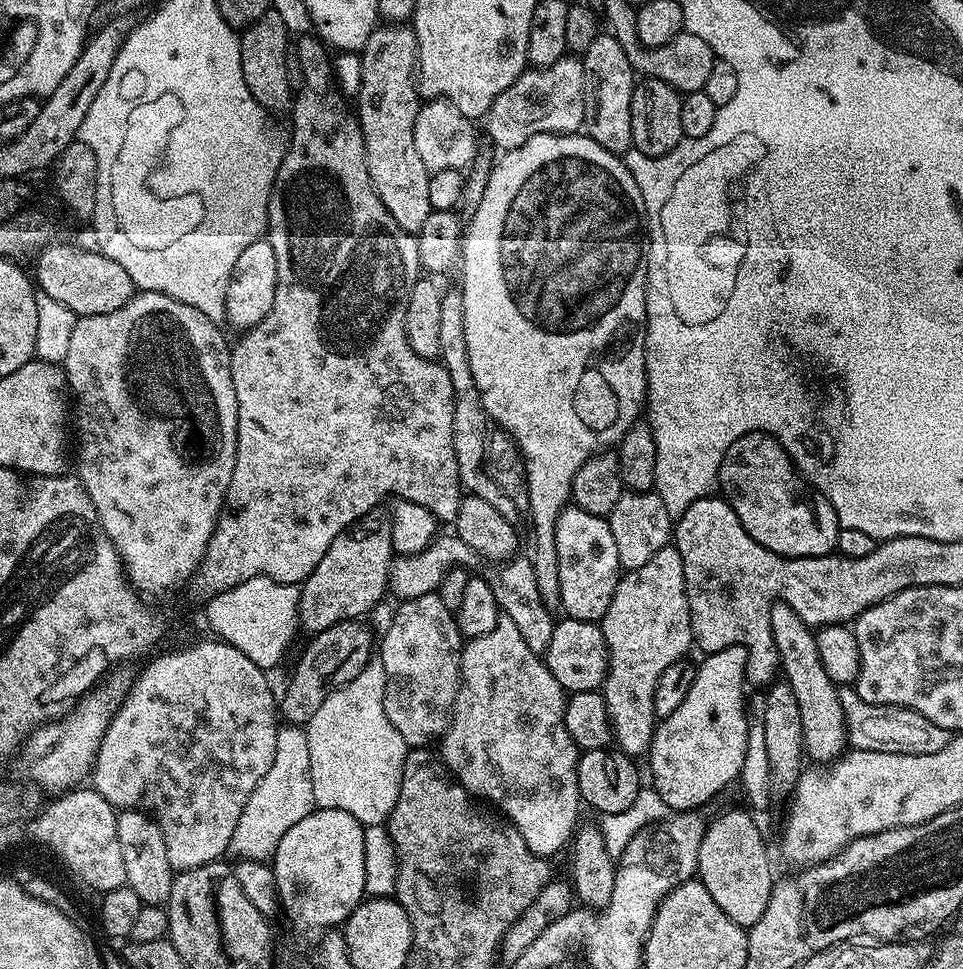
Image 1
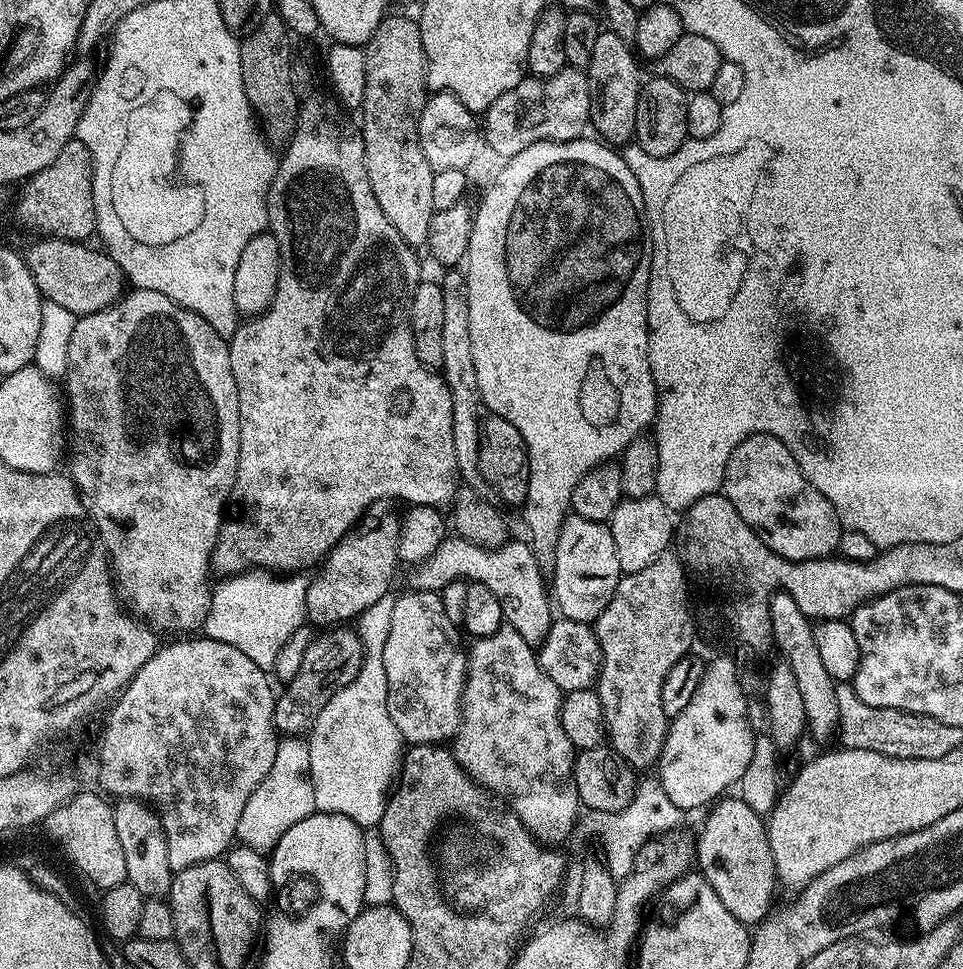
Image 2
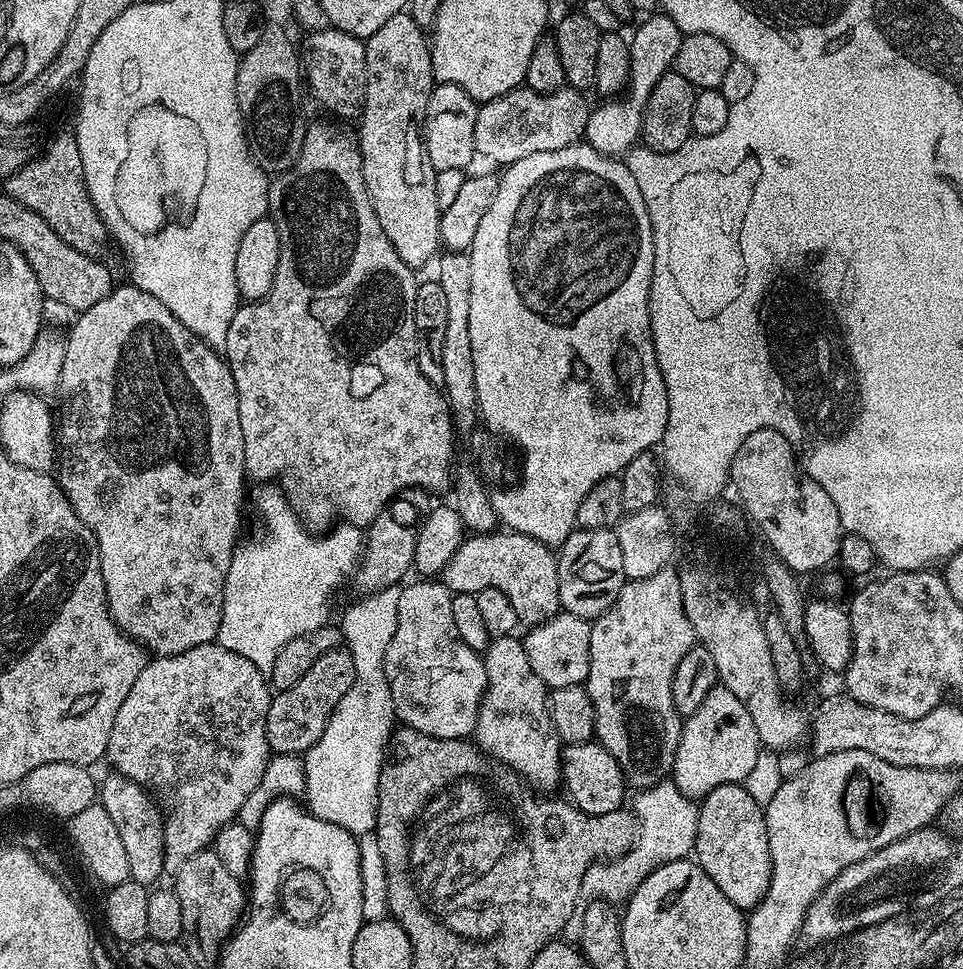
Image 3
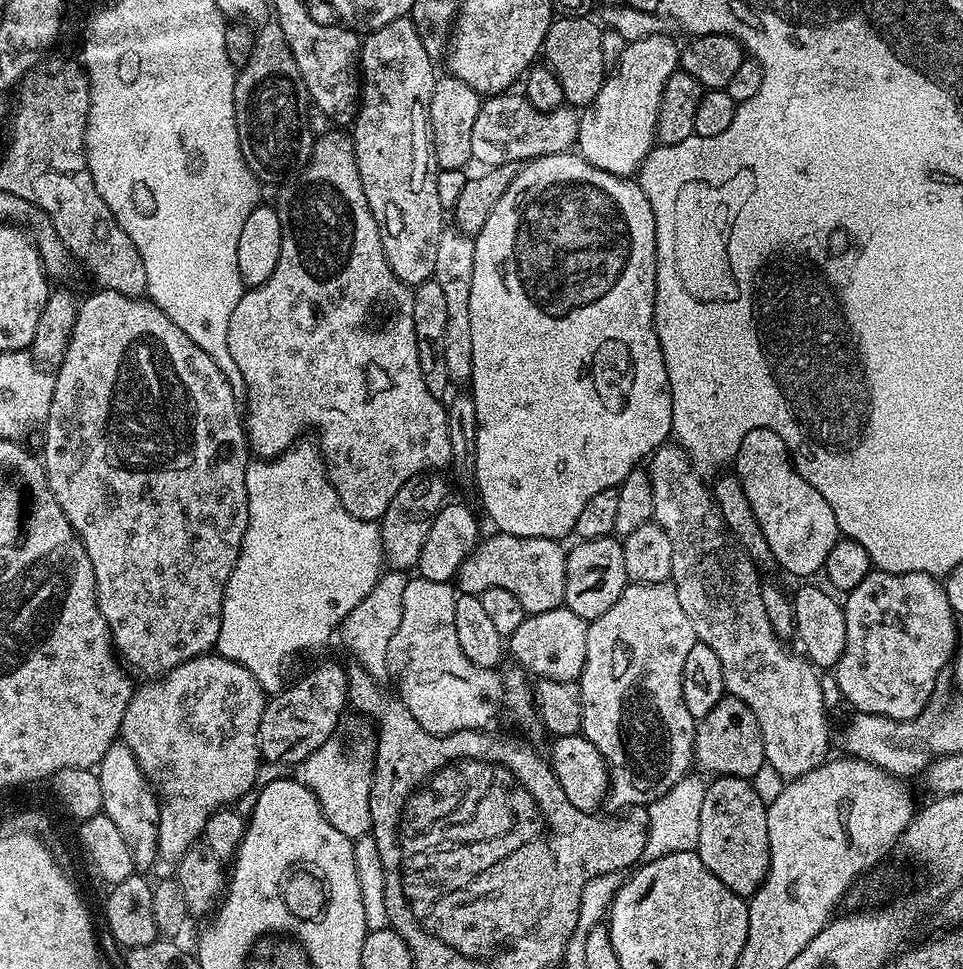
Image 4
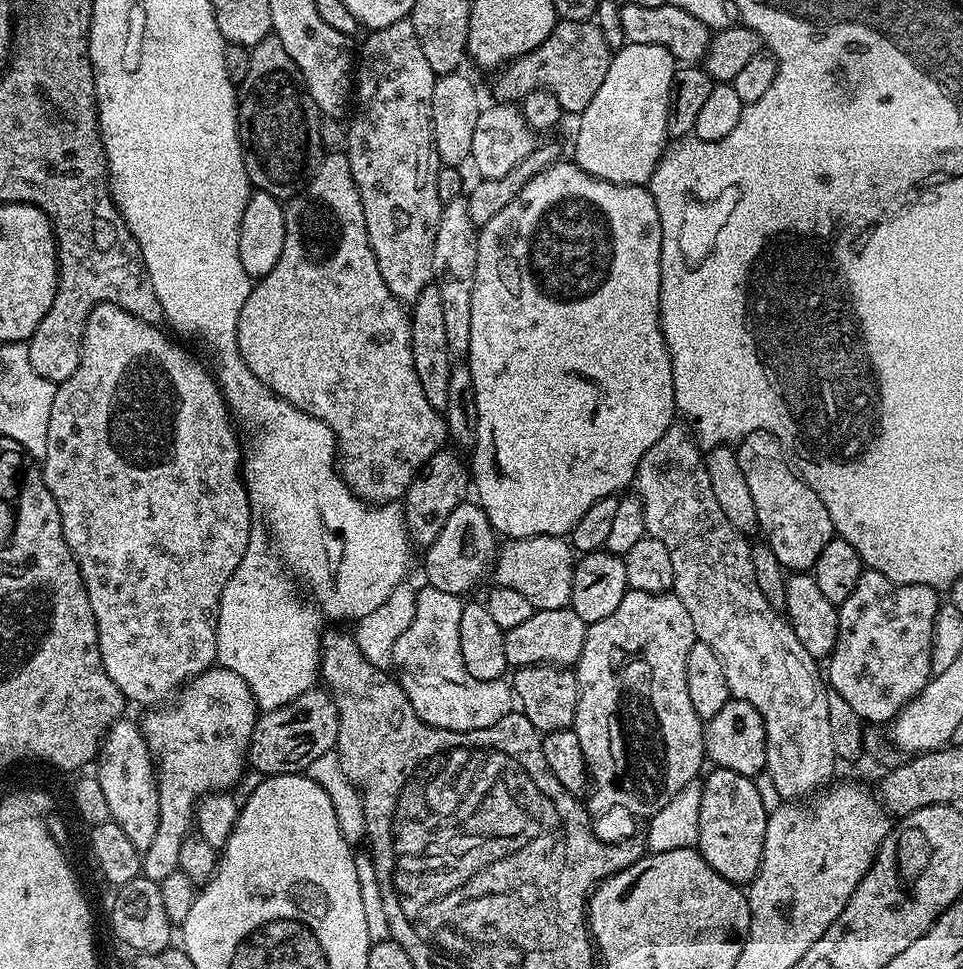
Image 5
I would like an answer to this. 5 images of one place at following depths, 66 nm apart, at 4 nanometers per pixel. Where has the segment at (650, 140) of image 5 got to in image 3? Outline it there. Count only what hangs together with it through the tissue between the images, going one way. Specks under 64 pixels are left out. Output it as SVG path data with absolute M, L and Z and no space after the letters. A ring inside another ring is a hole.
M648 14L636 28L636 33L628 40L628 79L626 93L619 98L609 99L601 108L593 107L588 114L583 139L603 156L620 158L641 139L640 127L644 117L644 107L658 82L675 65L678 46L682 46L685 33L663 14Z

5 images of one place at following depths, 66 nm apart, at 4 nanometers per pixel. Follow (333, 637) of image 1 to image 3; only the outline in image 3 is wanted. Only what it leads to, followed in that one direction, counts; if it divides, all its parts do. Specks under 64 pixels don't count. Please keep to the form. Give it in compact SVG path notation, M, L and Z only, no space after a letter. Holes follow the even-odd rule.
M339 647L326 649L289 688L273 695L266 714L266 738L275 755L300 756L322 738L322 730L326 728L332 711L355 681L354 658L347 647Z

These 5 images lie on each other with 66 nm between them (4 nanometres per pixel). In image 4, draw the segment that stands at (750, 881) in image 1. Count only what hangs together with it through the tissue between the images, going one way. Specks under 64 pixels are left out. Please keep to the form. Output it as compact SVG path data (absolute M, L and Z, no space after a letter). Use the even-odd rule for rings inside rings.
M716 776L713 784L704 792L704 797L698 800L698 823L694 828L694 848L699 852L706 870L722 882L722 886L730 886L734 894L751 898L760 888L766 878L770 866L770 842L766 830L768 805L762 802L759 791L751 779L743 776Z

